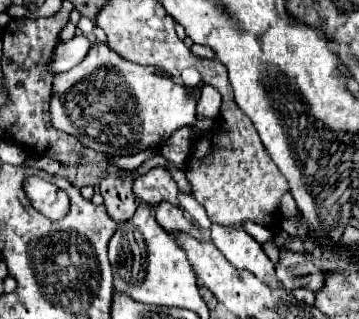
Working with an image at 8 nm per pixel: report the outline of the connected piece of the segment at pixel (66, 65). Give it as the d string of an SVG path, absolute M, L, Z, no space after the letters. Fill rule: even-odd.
M82 34L74 36L68 42L60 42L60 46L54 52L50 70L52 72L66 72L66 70L78 66L86 58L88 50L90 50L90 40Z

